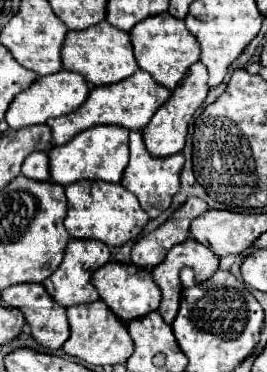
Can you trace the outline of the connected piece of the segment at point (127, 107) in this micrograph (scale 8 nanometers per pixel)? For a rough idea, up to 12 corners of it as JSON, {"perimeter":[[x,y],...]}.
{"perimeter":[[148,72],[92,88],[76,112],[48,120],[54,146],[114,124],[142,130],[168,100]]}

